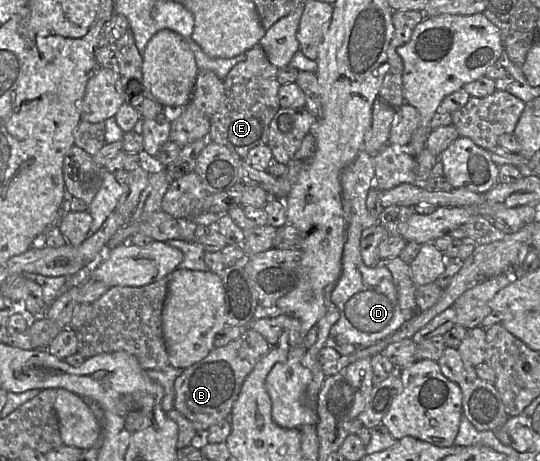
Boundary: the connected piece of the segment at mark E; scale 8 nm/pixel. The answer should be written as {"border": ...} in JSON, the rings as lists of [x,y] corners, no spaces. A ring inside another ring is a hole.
{"border":[[[258,44],[249,49],[246,59],[236,64],[224,79],[224,96],[217,112],[210,118],[209,140],[235,151],[245,159],[249,150],[267,145],[268,130],[280,109],[277,80],[278,68],[272,65]]]}

